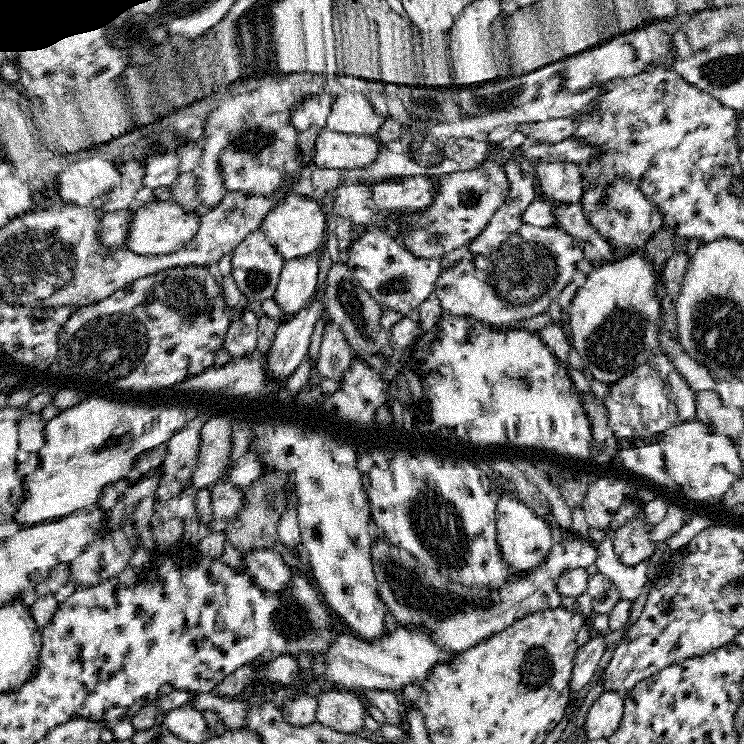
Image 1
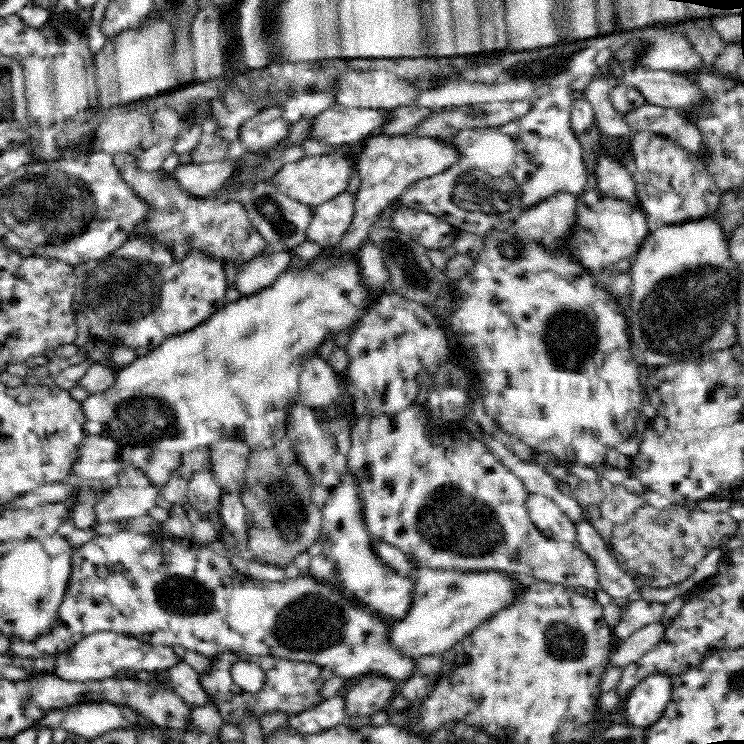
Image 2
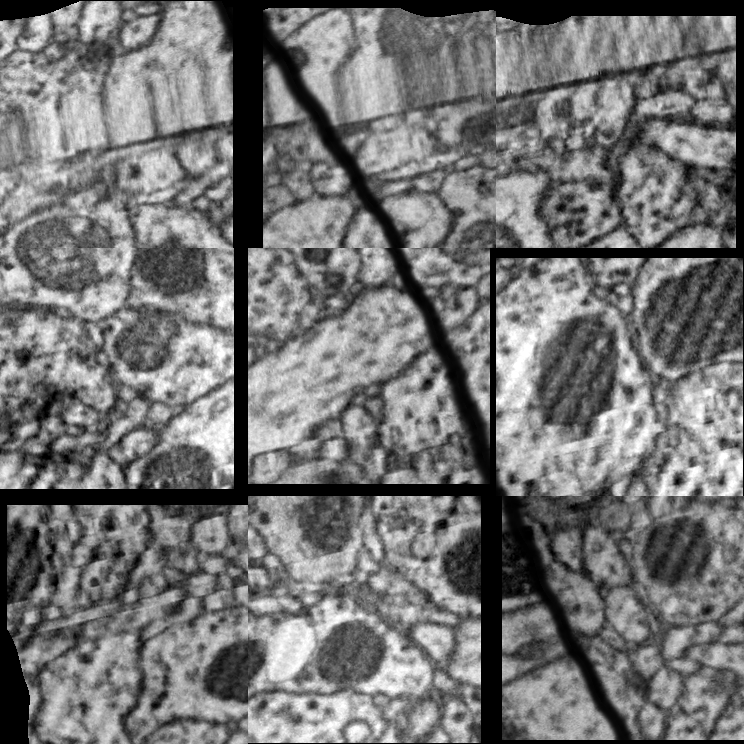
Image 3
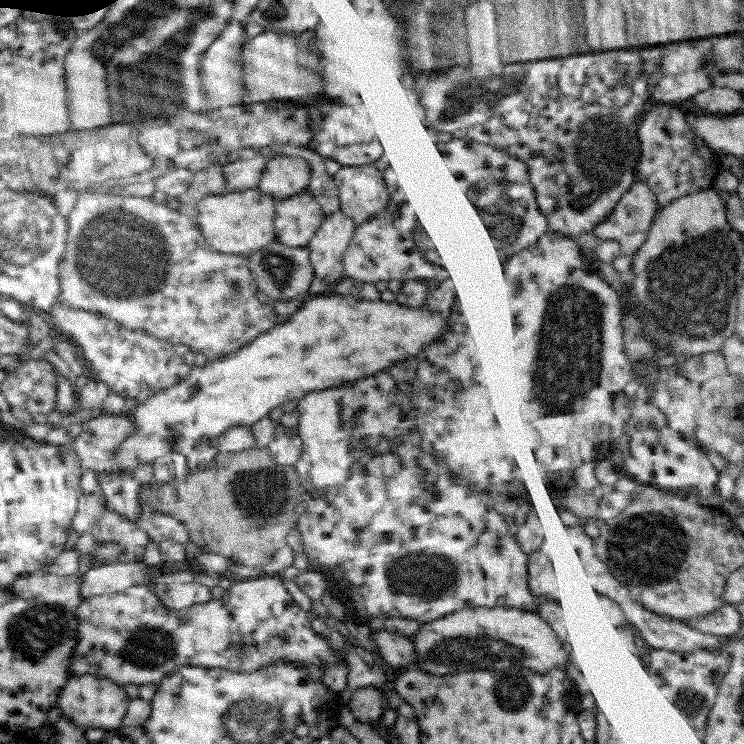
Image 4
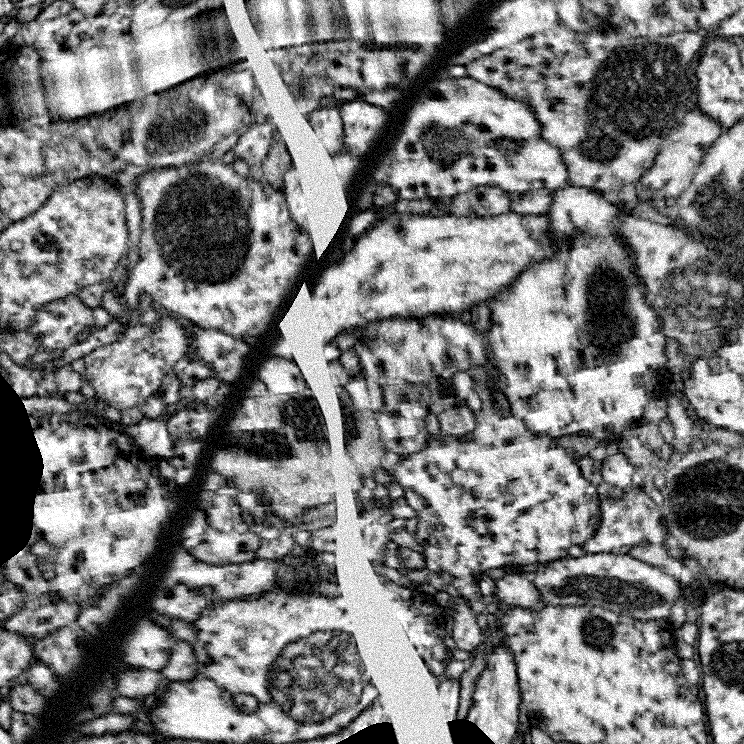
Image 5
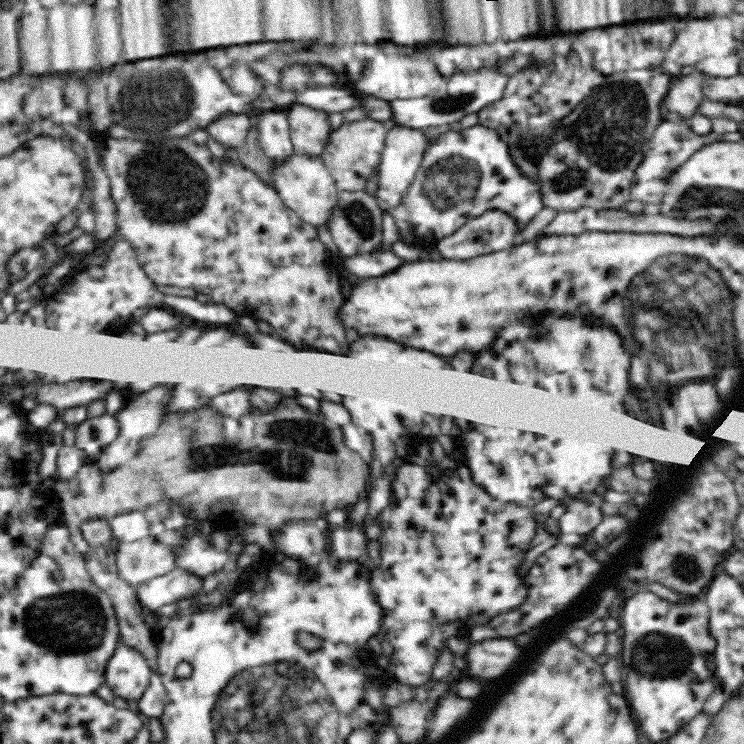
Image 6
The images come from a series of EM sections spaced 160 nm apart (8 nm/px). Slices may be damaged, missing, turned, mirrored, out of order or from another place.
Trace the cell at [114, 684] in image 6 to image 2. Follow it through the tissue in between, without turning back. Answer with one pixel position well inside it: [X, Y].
[113, 652]

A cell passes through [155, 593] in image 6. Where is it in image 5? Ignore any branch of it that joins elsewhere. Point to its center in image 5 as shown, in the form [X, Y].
[216, 549]

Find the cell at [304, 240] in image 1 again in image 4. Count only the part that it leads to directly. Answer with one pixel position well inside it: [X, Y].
[298, 219]

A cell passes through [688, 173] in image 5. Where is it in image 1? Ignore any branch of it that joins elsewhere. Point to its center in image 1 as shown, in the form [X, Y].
[534, 266]

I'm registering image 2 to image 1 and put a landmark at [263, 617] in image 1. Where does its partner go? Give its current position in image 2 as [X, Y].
[276, 626]

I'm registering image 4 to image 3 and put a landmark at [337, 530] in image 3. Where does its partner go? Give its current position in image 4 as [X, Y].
[266, 527]

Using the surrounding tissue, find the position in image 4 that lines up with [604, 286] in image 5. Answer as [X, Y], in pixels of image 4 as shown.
[566, 340]

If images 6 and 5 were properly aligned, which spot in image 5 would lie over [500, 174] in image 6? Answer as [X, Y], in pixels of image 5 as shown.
[504, 134]

